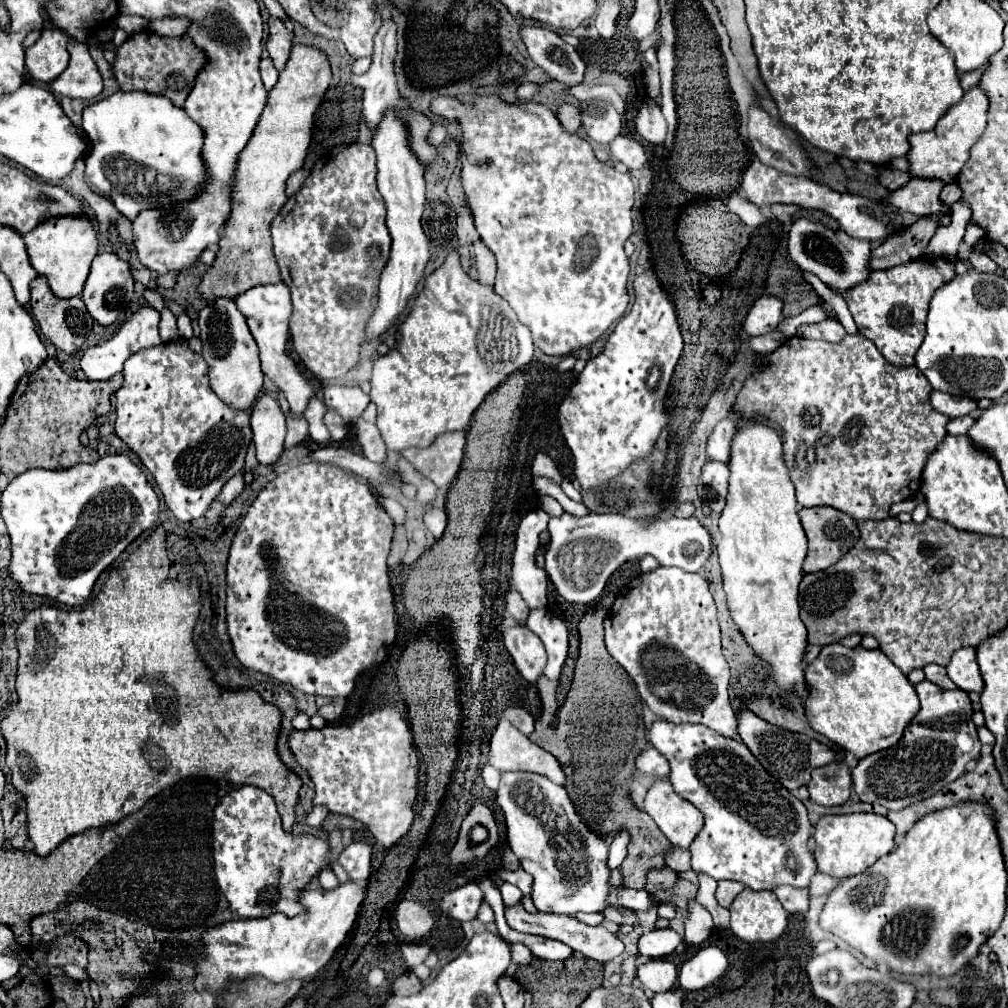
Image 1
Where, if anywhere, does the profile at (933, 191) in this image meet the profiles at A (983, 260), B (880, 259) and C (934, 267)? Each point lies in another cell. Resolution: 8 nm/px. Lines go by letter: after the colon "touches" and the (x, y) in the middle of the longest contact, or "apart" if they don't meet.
A: apart
B: touches (932, 214)
C: apart

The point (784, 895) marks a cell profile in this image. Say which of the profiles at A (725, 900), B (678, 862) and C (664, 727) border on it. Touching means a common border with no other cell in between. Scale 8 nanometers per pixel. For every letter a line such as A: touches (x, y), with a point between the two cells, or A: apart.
A: apart
B: apart
C: touches (799, 887)

